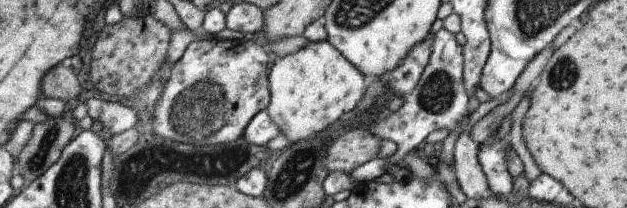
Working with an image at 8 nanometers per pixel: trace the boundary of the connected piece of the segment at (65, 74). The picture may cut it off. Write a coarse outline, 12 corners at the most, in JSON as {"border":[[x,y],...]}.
{"border":[[69,64],[43,76],[41,94],[59,98],[65,107],[81,92]]}

